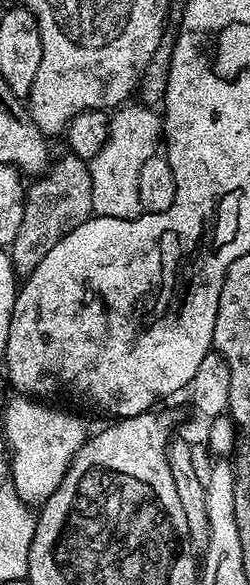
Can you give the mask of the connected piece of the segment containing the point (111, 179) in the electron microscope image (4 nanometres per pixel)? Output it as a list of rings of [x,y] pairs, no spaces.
[[[125,104],[110,117],[109,135],[102,150],[89,162],[91,172],[91,196],[93,197],[93,214],[98,218],[136,218],[142,213],[139,200],[139,172],[143,172],[143,164],[158,153],[163,142],[163,118],[156,109],[145,104]]]

